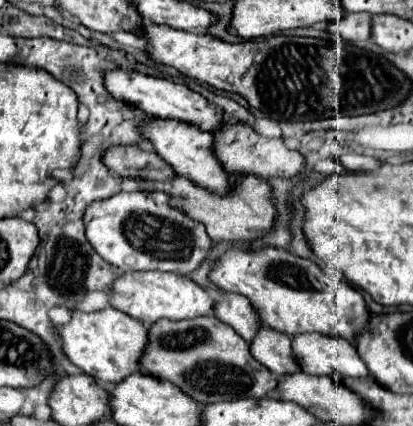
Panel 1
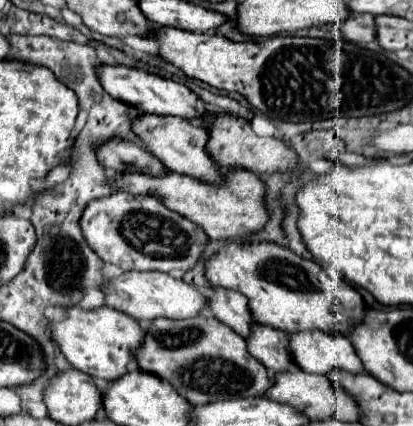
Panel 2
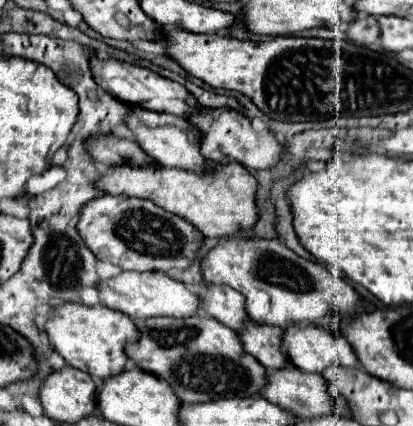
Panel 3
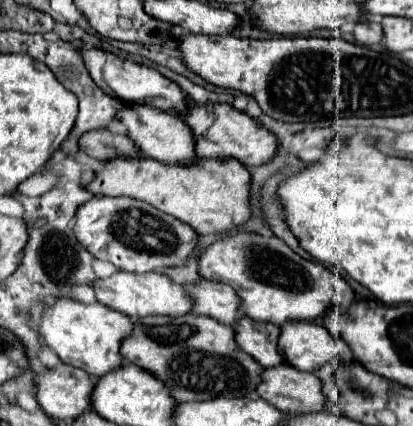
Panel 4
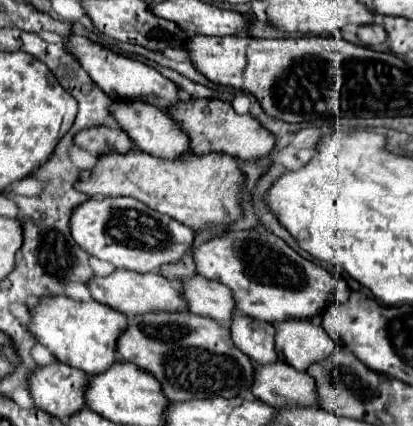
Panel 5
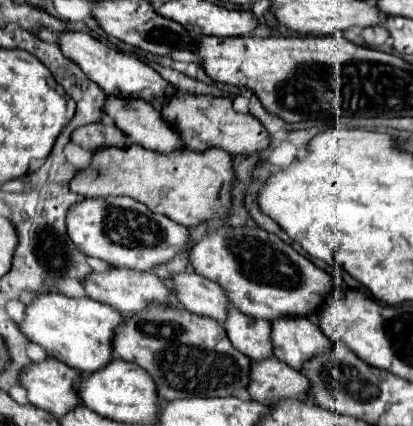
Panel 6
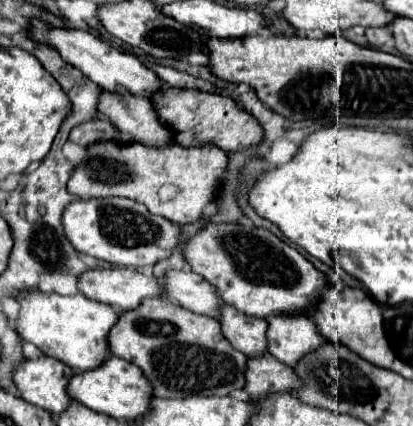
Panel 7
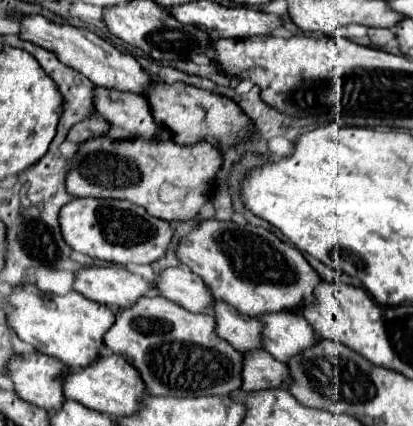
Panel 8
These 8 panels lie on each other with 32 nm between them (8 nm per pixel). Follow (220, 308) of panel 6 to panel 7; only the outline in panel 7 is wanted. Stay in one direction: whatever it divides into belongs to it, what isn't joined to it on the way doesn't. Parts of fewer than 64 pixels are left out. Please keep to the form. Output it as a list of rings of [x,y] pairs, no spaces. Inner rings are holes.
[[[168,270],[160,284],[164,284],[164,292],[168,292],[168,298],[182,308],[194,314],[220,318],[220,304],[224,302],[216,296],[214,286],[208,284],[202,276],[190,270]]]

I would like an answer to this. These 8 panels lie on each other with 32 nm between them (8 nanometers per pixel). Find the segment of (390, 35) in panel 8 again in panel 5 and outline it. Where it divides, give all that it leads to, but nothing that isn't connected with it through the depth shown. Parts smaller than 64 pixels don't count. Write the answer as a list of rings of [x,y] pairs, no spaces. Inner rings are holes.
[[[368,24],[358,28],[358,38],[362,40],[364,46],[380,46],[386,42],[388,34],[384,32],[382,24]]]

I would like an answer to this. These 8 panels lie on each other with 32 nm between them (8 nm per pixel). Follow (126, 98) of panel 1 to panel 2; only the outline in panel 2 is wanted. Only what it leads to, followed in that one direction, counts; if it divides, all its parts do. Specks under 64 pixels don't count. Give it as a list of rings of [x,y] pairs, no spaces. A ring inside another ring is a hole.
[[[100,64],[98,66],[98,80],[102,84],[102,88],[114,96],[120,102],[126,102],[130,106],[136,106],[142,112],[148,114],[172,114],[172,116],[180,116],[186,120],[192,118],[206,118],[210,112],[206,108],[206,104],[194,94],[190,92],[184,84],[160,78],[156,74],[150,74],[146,70],[138,70],[138,68],[130,68],[130,66],[120,66],[120,64]]]

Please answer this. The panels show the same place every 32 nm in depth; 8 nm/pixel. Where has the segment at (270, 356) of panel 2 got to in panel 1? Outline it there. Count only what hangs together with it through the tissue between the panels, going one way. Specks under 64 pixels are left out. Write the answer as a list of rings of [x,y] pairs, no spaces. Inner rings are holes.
[[[262,326],[258,330],[256,338],[250,342],[250,352],[262,366],[266,366],[276,376],[300,370],[292,354],[288,336],[284,336],[284,332],[272,332],[272,328],[268,326]]]

